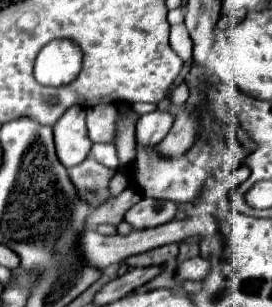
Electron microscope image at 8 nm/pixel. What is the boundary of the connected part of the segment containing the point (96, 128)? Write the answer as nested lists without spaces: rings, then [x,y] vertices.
[[[99,104],[87,110],[87,130],[91,142],[113,142],[115,122],[119,118],[117,114],[115,104]]]

